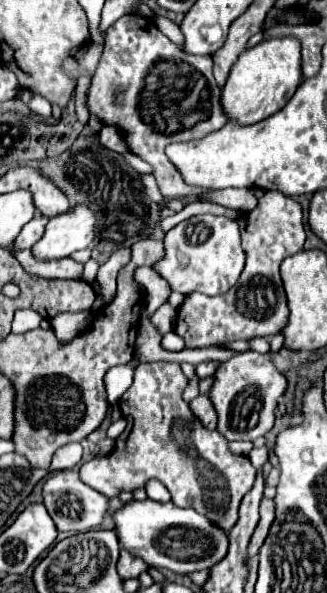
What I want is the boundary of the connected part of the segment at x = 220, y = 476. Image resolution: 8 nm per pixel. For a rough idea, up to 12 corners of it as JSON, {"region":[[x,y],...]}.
{"region":[[141,363],[125,431],[79,467],[113,497],[157,477],[223,531],[257,469],[181,399],[179,363]]}

